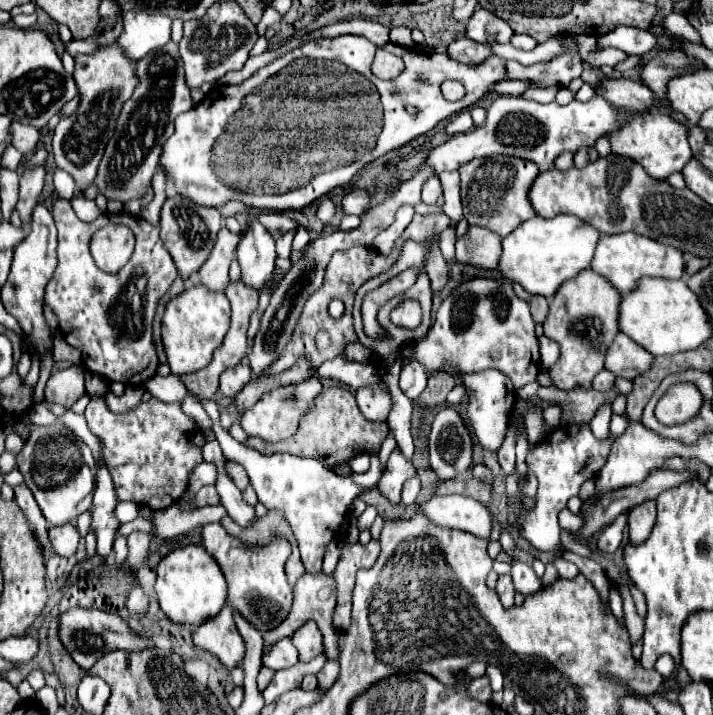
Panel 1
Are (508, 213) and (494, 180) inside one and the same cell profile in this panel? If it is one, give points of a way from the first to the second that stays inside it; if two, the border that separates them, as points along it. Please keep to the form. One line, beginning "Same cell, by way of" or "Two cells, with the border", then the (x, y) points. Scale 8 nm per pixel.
Same cell, by way of (496, 197)

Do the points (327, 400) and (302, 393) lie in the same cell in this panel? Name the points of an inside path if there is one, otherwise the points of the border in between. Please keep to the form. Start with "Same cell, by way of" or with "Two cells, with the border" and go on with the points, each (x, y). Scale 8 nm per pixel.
Two cells, with the border (249, 436), (256, 436), (272, 443), (289, 439), (298, 430), (304, 415), (308, 414), (308, 411), (314, 406), (318, 395), (323, 390)

